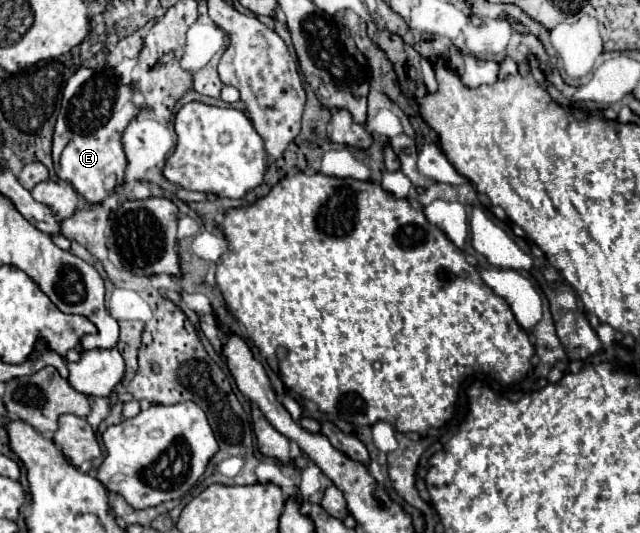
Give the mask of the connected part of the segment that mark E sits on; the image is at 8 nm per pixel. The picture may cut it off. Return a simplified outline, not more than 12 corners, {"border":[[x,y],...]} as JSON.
{"border":[[110,67],[64,87],[54,171],[86,201],[124,181],[140,111]]}

